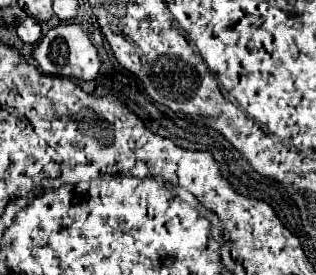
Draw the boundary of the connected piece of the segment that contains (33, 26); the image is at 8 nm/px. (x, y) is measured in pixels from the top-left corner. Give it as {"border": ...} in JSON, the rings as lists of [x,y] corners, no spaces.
{"border":[[[27,17],[19,27],[17,27],[17,35],[21,41],[25,43],[37,43],[41,37],[41,23],[33,17]]]}

